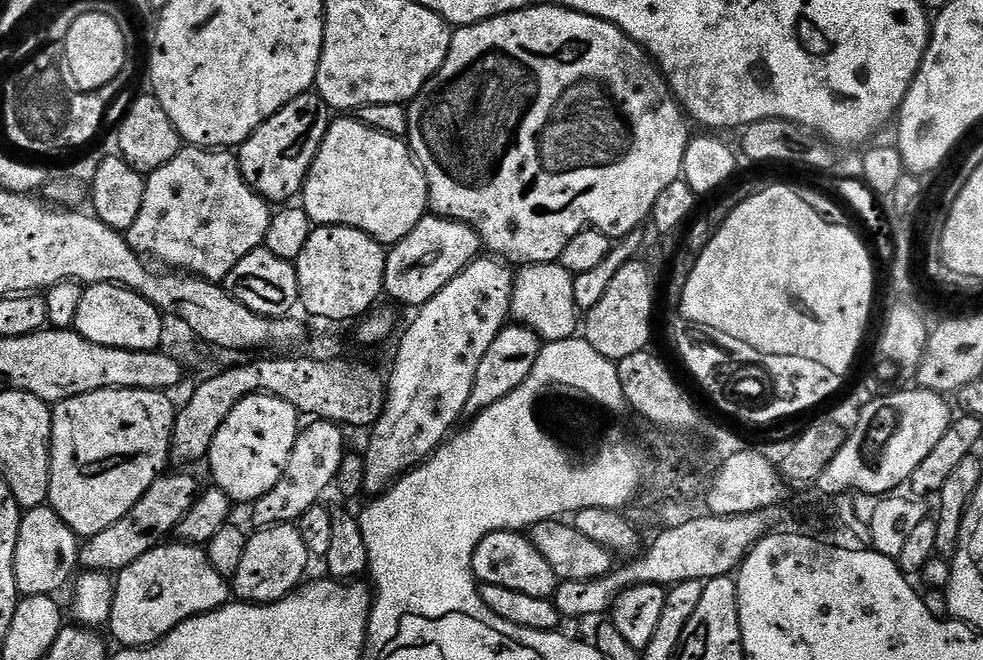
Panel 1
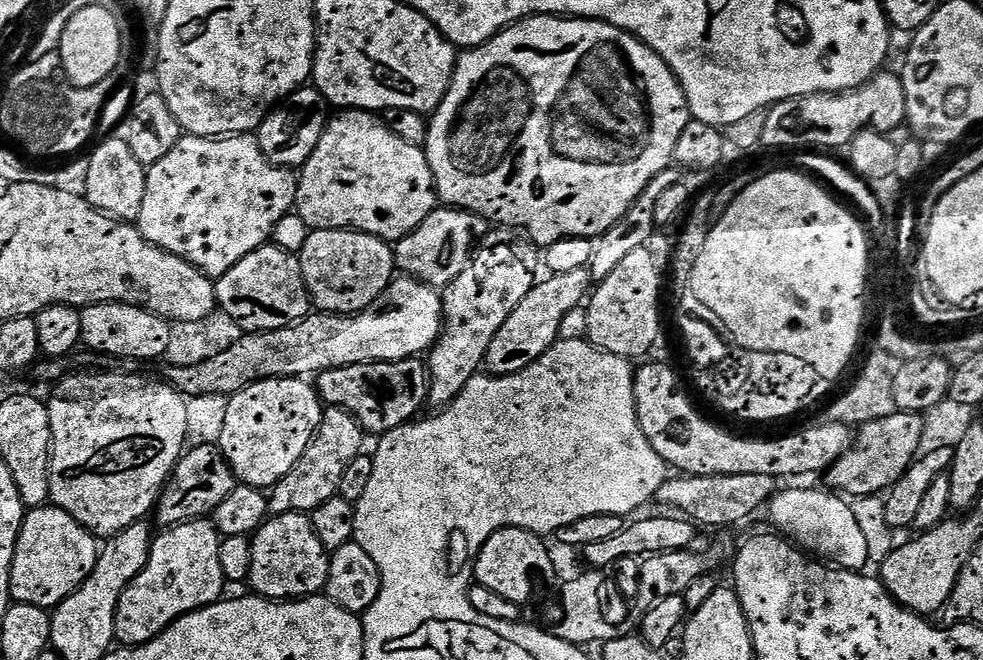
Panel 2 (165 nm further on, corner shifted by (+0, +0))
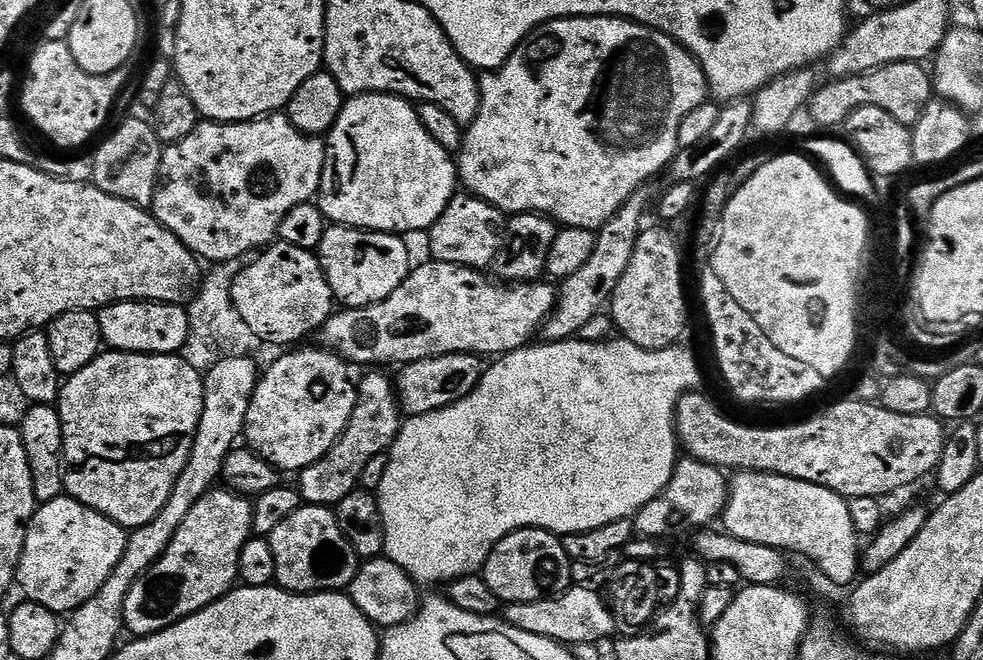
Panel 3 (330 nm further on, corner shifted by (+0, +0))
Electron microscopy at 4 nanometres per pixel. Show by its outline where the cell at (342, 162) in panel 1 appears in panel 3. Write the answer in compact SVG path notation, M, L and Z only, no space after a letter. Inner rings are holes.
M365 92L363 96L345 99L343 110L338 114L334 126L326 133L324 169L322 170L322 182L318 193L318 207L325 221L345 228L363 228L366 232L405 234L404 232L422 231L421 233L423 233L438 222L438 218L446 210L448 203L452 201L457 188L458 164L453 153L448 152L442 146L438 146L438 142L434 142L434 138L430 138L430 134L426 134L426 126L422 126L413 101L406 100L403 96L389 96L387 92Z

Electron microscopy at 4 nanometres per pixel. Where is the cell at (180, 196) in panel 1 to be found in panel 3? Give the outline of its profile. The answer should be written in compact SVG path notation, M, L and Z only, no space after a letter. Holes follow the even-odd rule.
M284 114L234 124L204 120L186 138L163 149L160 183L150 211L163 228L174 233L201 261L226 264L229 260L240 260L247 252L255 253L271 245L277 239L282 218L294 206L309 203L319 193L325 147L321 137L298 131Z

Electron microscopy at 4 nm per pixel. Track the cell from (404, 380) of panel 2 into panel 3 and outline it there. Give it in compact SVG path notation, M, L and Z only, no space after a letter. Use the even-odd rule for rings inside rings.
M459 352L403 365L399 369L400 377L397 375L394 380L401 413L405 417L430 414L466 398L478 386L482 375L480 364L481 357L474 356L471 352Z

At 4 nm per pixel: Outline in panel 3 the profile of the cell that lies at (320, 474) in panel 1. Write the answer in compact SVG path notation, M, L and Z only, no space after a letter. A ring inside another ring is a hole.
M380 370L369 372L372 372L369 376L358 380L356 409L336 445L322 459L299 473L298 491L305 505L334 506L342 502L346 494L357 491L358 485L364 479L367 464L376 455L387 453L400 432L402 413L393 377L383 376L380 373L383 371Z

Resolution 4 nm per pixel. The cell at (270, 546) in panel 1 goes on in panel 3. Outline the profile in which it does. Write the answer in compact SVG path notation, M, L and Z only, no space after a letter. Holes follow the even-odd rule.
M318 504L301 506L282 526L274 526L272 535L275 583L288 592L311 594L347 589L358 567L356 551L342 534L336 513L331 507Z

